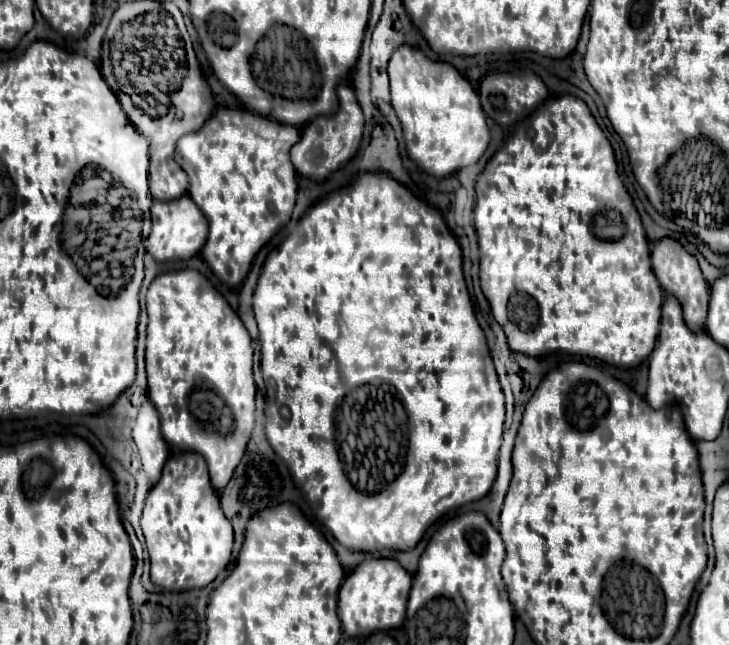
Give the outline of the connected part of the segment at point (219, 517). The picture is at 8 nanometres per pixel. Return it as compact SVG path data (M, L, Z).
M189 451L169 459L169 463L165 465L161 483L157 483L157 487L153 487L147 495L141 527L143 527L147 551L151 557L151 581L167 591L189 591L189 589L207 587L227 567L231 559L233 527L229 519L225 519L219 505L219 497L209 483L207 463L197 453Z

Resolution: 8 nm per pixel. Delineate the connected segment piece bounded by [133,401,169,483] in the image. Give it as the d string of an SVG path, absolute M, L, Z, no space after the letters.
M145 401L139 411L137 425L133 429L133 439L137 443L147 477L151 479L151 483L157 483L163 465L169 459L169 447L159 429L159 415L149 401Z

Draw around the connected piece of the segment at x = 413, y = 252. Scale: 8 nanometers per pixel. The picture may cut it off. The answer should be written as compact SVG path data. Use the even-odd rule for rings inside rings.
M361 173L357 181L349 187L335 191L327 199L315 203L309 209L309 213L301 217L298 230L290 234L281 247L272 250L263 265L261 277L257 281L255 297L253 297L253 313L259 325L261 373L267 385L265 435L273 451L277 451L277 455L293 471L295 483L315 503L317 519L333 533L333 537L341 545L345 545L351 551L373 553L381 549L395 549L395 551L413 549L431 523L435 523L443 513L455 507L483 499L497 477L497 455L501 447L503 421L505 421L505 397L487 349L485 333L479 327L473 313L461 263L463 263L461 247L453 237L453 233L449 231L449 227L445 225L437 208L425 201L419 201L411 191L407 191L403 185L393 181L387 173ZM352 389L355 389L355 393L359 395L359 411L355 405L355 415L353 415Z

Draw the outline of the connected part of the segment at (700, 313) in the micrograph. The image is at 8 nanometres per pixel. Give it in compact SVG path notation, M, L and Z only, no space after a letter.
M661 239L659 243L653 245L653 271L655 277L659 281L659 285L663 287L663 291L671 291L681 307L683 307L683 319L685 325L691 331L701 331L705 327L705 319L707 319L707 303L709 303L709 283L703 279L703 273L699 269L699 263L693 255L689 255L677 241L673 239Z

